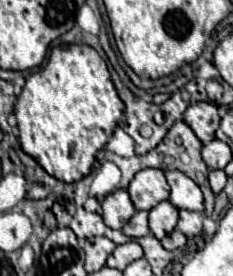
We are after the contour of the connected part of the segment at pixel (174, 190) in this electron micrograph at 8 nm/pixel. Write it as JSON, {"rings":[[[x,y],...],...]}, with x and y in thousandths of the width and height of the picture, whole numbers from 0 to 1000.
{"rings":[[[725,616],[725,623],[708,623],[708,638],[734,674],[725,732],[751,754],[871,768],[871,703],[863,703],[854,674],[811,638],[794,638],[768,616]]]}

